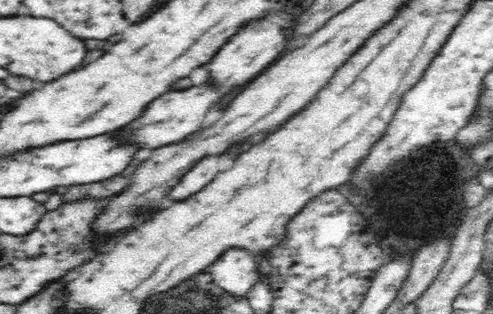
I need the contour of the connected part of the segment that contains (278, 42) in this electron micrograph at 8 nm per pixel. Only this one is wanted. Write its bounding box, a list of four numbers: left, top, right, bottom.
[208,19,286,87]

